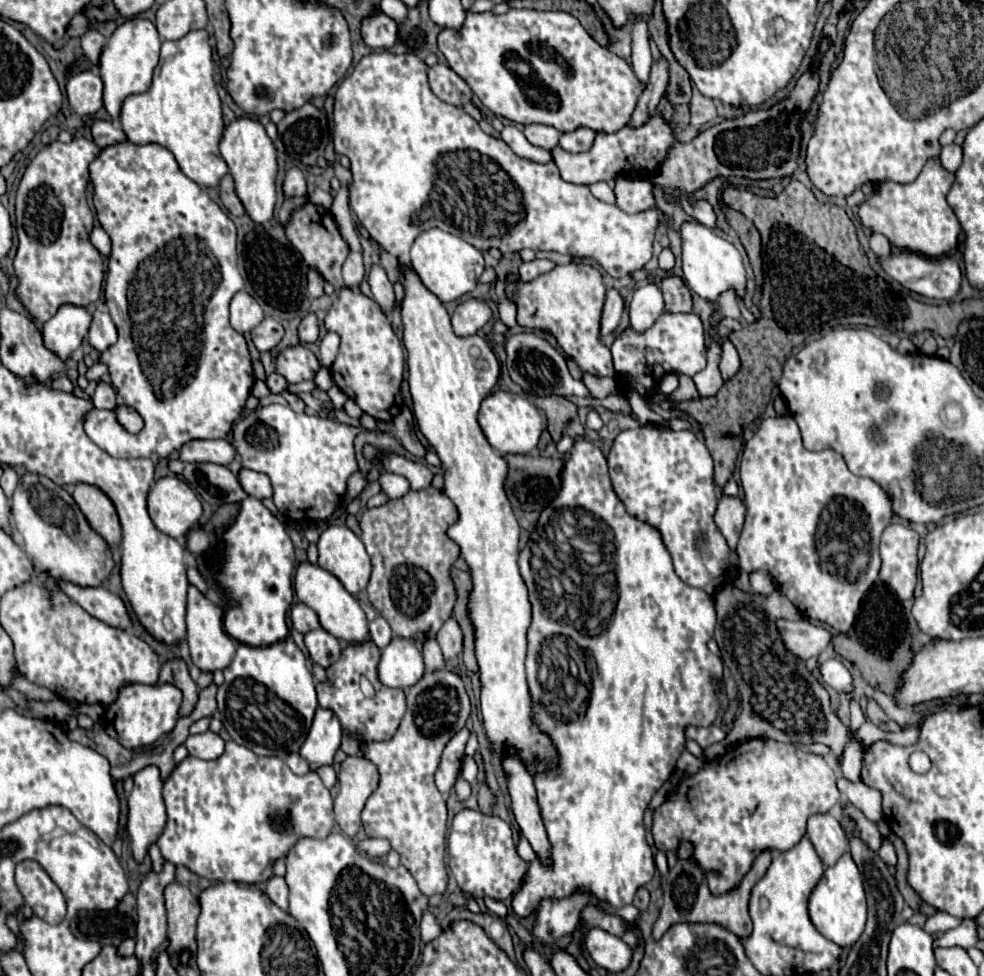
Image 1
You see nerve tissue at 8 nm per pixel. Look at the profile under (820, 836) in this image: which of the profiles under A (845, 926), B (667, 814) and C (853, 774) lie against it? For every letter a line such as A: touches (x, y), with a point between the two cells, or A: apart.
A: touches (837, 860)
B: touches (812, 815)
C: apart

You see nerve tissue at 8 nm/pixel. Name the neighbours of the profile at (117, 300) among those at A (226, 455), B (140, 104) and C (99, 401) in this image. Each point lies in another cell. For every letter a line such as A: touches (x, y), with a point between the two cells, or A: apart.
A: touches (202, 439)
B: touches (175, 160)
C: touches (114, 390)

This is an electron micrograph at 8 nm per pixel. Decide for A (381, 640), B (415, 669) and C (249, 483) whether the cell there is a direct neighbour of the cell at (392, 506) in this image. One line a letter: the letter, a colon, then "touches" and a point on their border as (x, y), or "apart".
A: touches (387, 622)
B: touches (405, 637)
C: apart

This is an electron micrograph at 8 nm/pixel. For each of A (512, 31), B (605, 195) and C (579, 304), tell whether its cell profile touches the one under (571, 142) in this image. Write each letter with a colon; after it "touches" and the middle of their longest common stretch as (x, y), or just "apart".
A: touches (579, 127)
B: apart
C: apart

